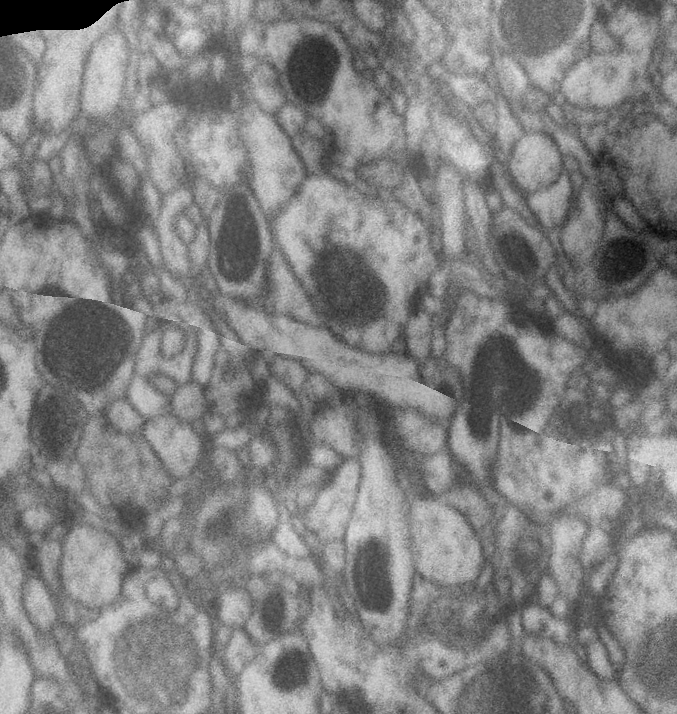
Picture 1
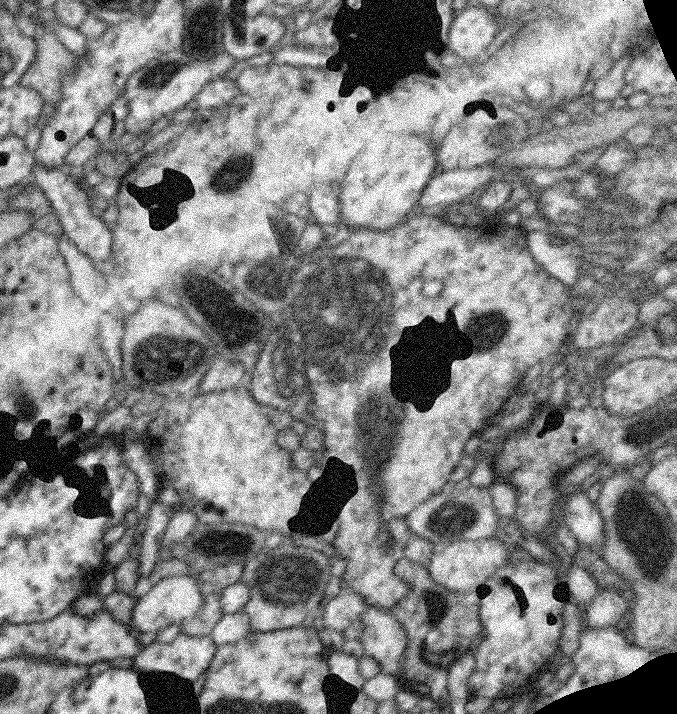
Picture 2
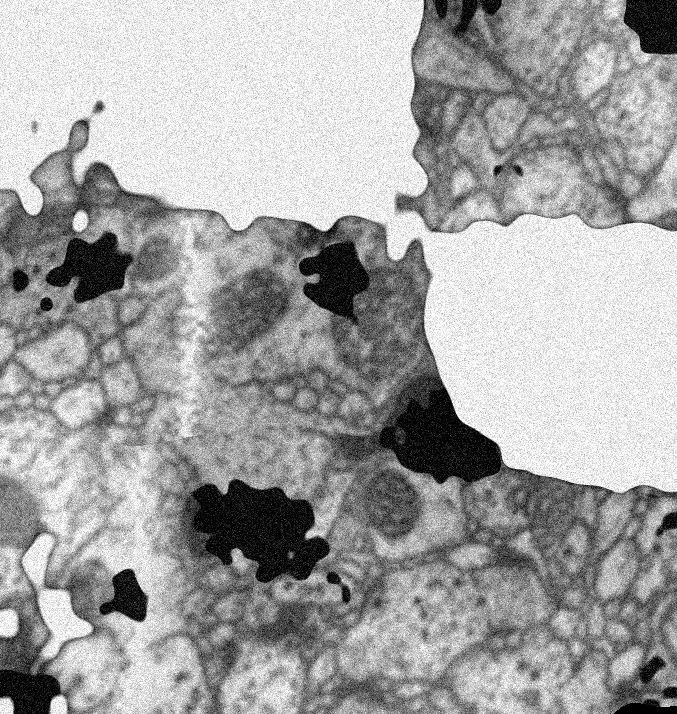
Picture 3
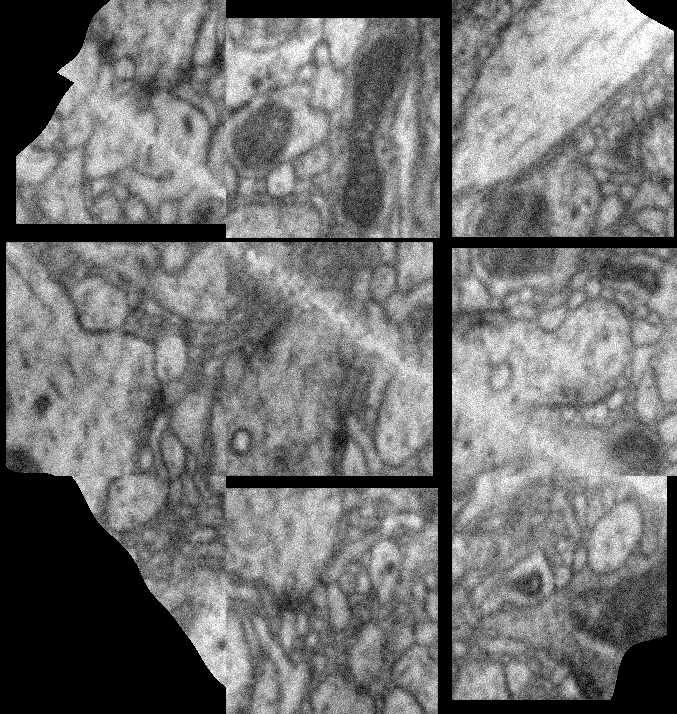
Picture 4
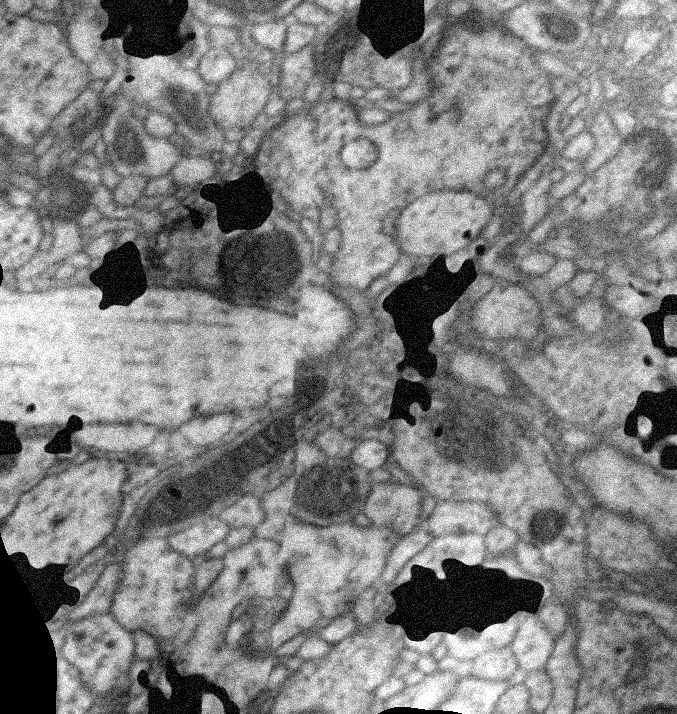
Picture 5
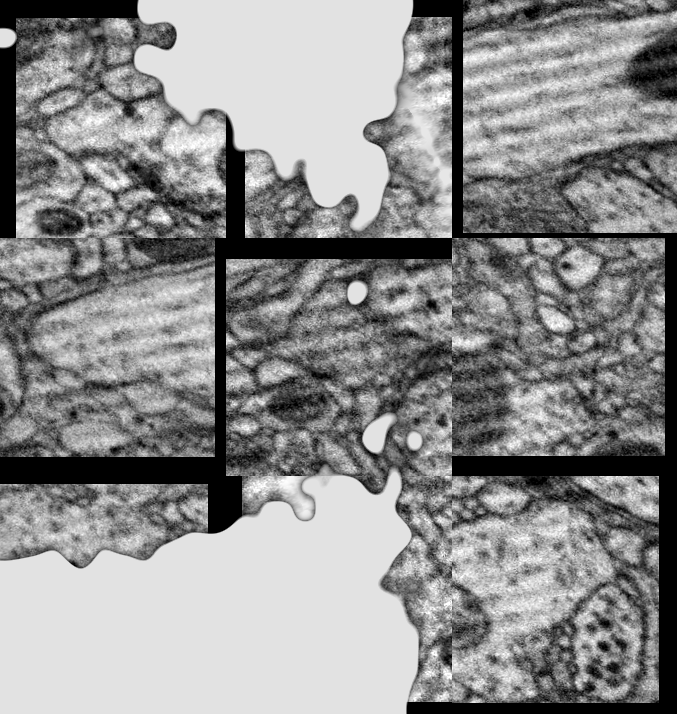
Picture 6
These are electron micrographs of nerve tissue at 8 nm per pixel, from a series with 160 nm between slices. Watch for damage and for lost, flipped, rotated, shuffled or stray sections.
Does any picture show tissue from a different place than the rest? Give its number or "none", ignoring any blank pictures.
1

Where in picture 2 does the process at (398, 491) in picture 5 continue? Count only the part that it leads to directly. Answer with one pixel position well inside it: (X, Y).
(360, 322)

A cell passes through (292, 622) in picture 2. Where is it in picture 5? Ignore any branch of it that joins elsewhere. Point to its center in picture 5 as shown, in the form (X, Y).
(321, 491)

